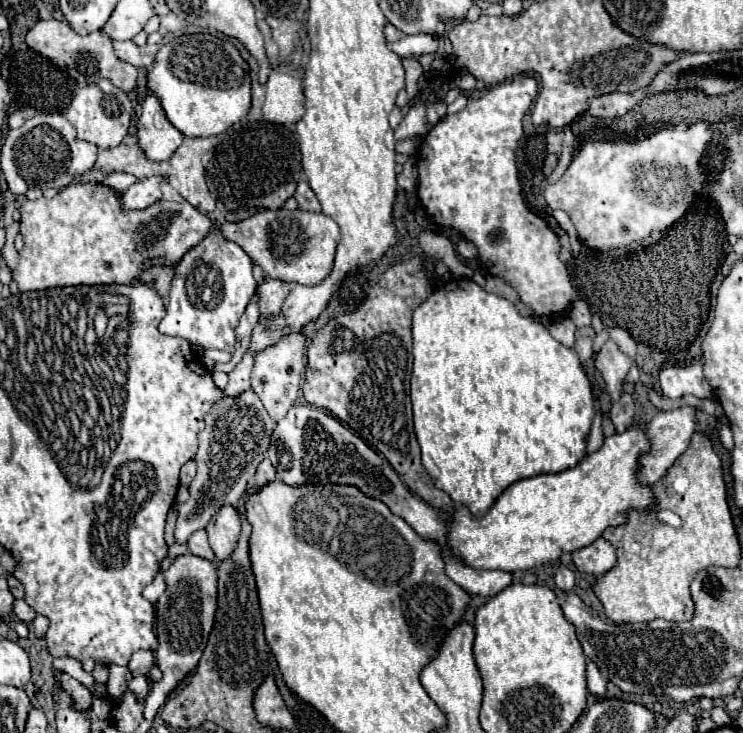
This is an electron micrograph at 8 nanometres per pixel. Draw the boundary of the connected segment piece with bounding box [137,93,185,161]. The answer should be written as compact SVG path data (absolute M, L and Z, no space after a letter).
M149 93L137 121L137 137L147 159L167 161L175 153L179 143L183 143L185 135L169 123L159 99Z

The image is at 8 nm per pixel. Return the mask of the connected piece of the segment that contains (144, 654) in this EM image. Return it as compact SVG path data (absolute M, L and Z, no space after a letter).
M135 651L129 659L129 671L135 675L135 673L141 673L141 675L147 675L149 669L155 665L155 657L151 651Z

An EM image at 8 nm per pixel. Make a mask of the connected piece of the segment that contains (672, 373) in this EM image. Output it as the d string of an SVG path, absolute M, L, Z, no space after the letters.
M699 361L691 365L667 365L659 373L659 385L665 397L677 399L687 393L709 399L713 397L711 385L703 377L703 367Z

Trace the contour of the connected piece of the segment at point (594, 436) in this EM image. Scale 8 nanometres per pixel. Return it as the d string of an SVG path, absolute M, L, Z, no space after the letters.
M595 401L595 407L597 407L597 415L593 419L593 427L591 427L591 433L589 433L589 439L587 439L587 455L595 453L597 449L601 449L603 445L603 433L601 433L601 411L599 411L599 403Z

